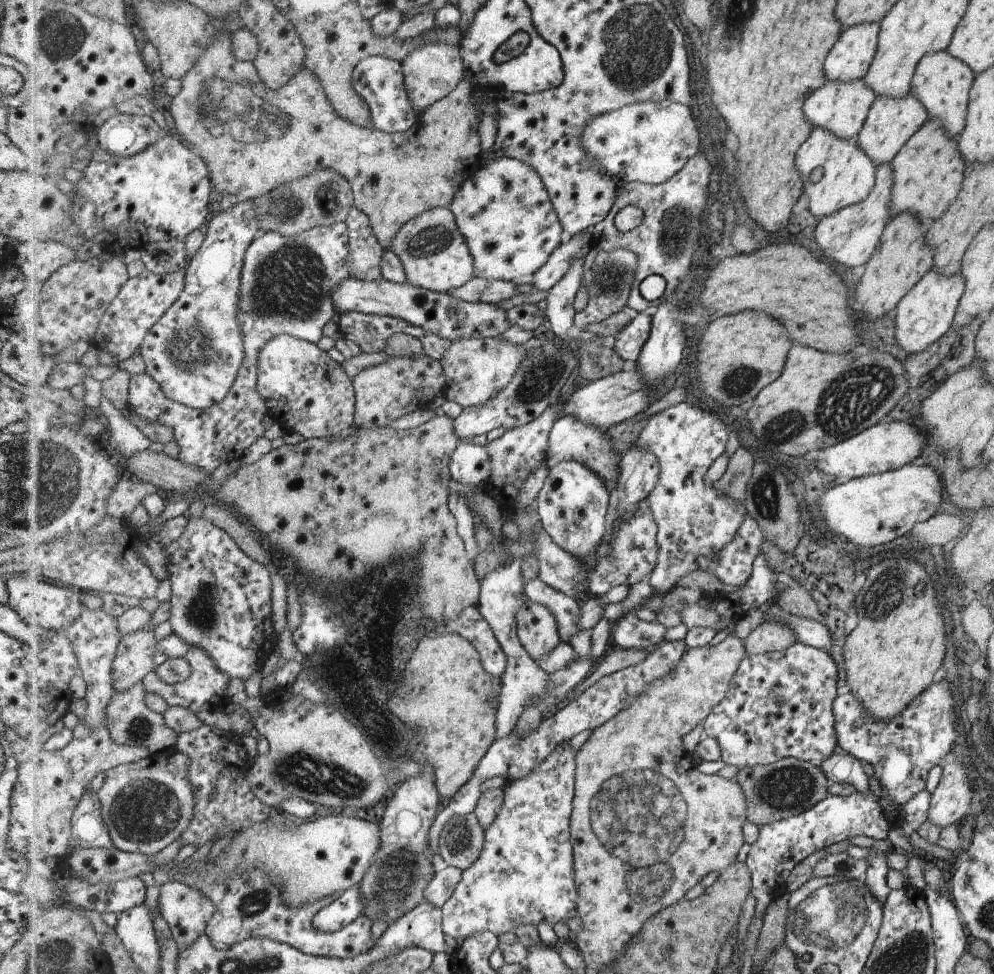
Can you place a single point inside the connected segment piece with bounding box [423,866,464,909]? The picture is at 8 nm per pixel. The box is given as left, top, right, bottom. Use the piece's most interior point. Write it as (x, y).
(441, 889)

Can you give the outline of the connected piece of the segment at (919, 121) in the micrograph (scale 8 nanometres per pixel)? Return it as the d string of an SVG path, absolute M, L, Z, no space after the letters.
M909 93L901 97L879 94L875 96L868 119L857 136L859 145L873 158L876 165L888 164L891 159L895 158L900 148L924 126L928 118L928 110L913 94Z

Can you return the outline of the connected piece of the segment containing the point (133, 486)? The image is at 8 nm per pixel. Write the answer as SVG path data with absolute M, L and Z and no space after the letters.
M134 477L120 480L119 486L108 500L108 511L111 517L123 518L135 510L135 506L143 505L143 500L157 492L157 485L138 480Z

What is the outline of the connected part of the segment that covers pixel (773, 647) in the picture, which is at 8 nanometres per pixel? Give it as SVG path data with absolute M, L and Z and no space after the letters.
M769 620L761 623L745 639L745 648L748 649L748 654L787 652L798 640L799 636L793 628Z

